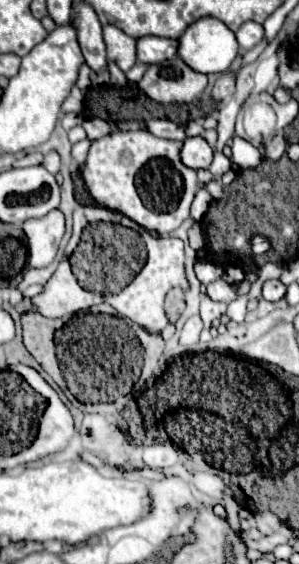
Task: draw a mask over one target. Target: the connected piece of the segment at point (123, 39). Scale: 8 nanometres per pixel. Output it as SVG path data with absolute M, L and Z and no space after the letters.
M104 25L104 43L108 59L112 59L124 73L136 63L136 39L114 25Z

